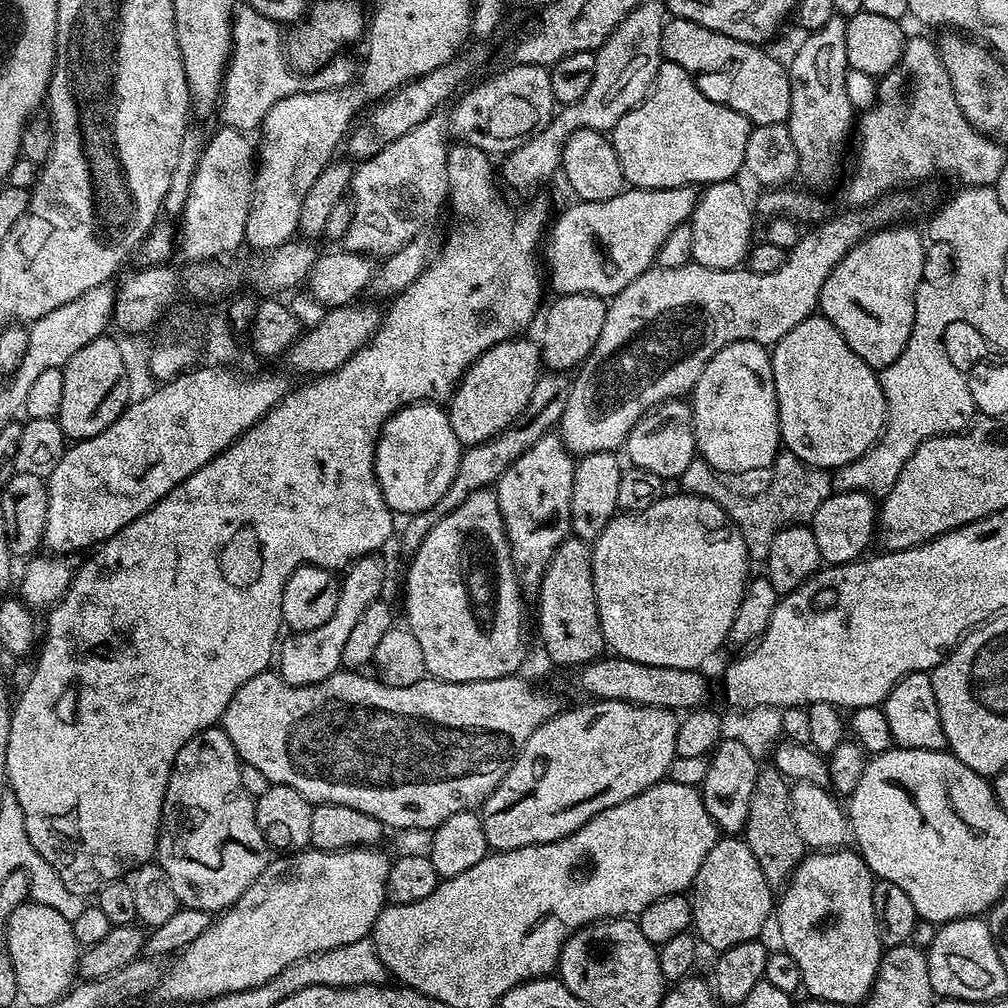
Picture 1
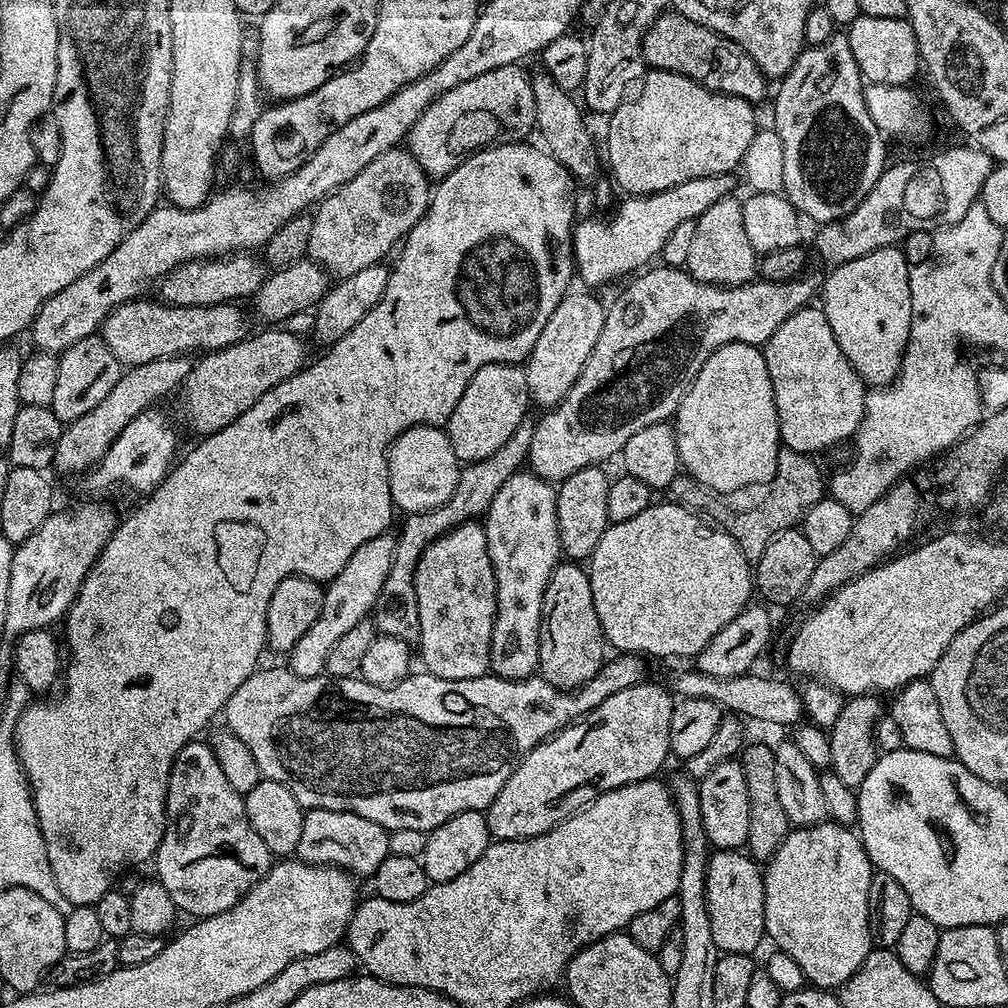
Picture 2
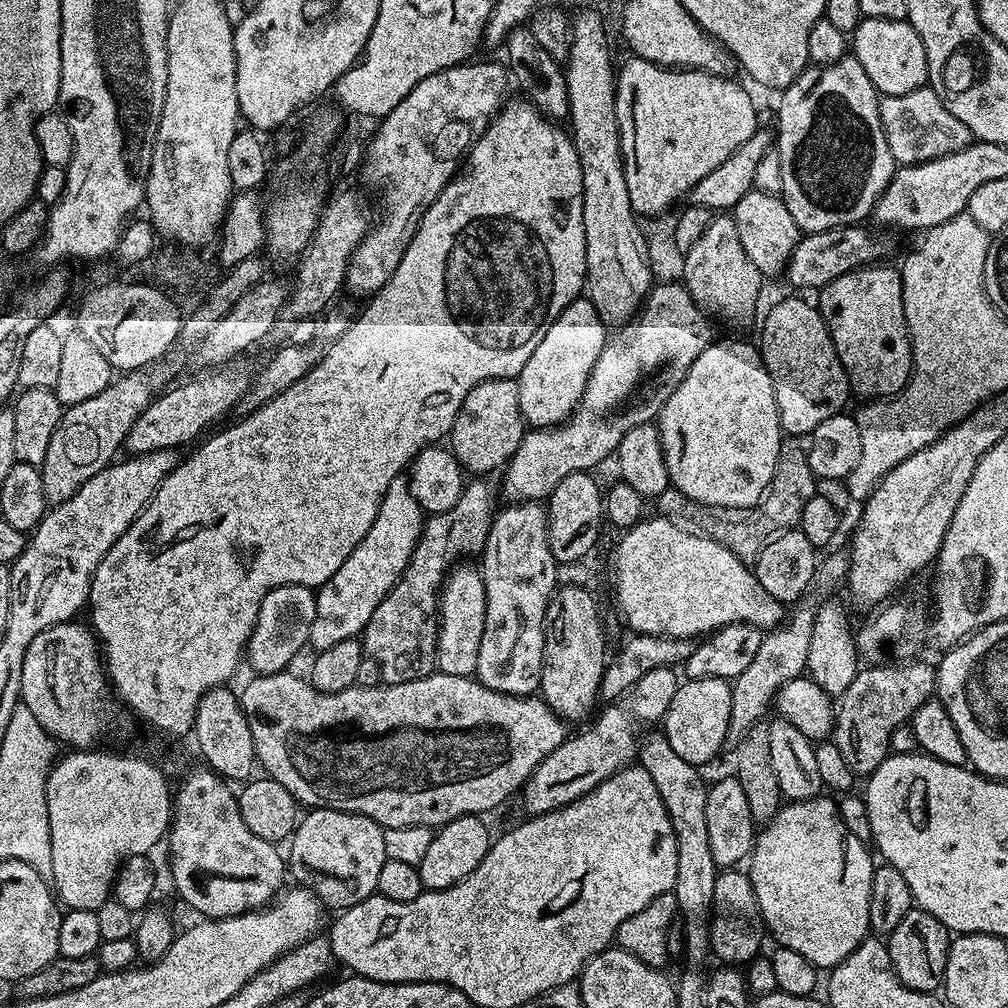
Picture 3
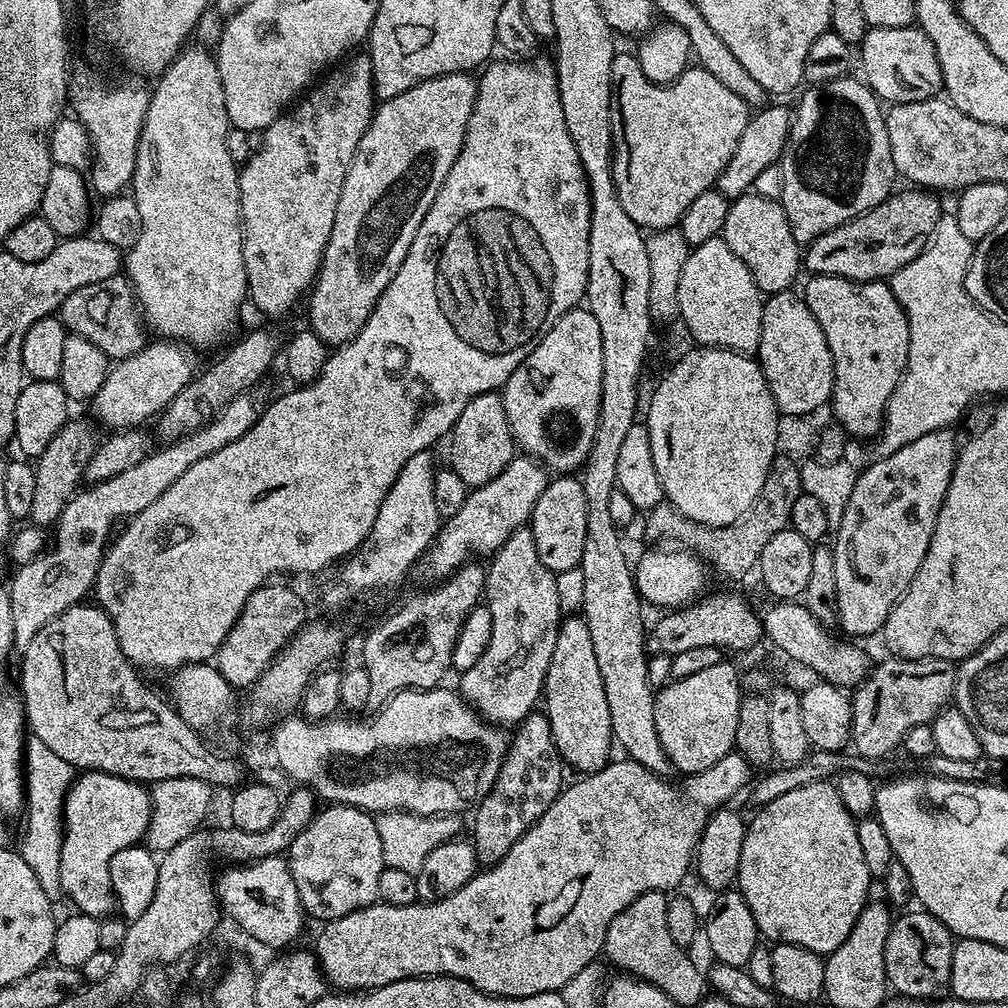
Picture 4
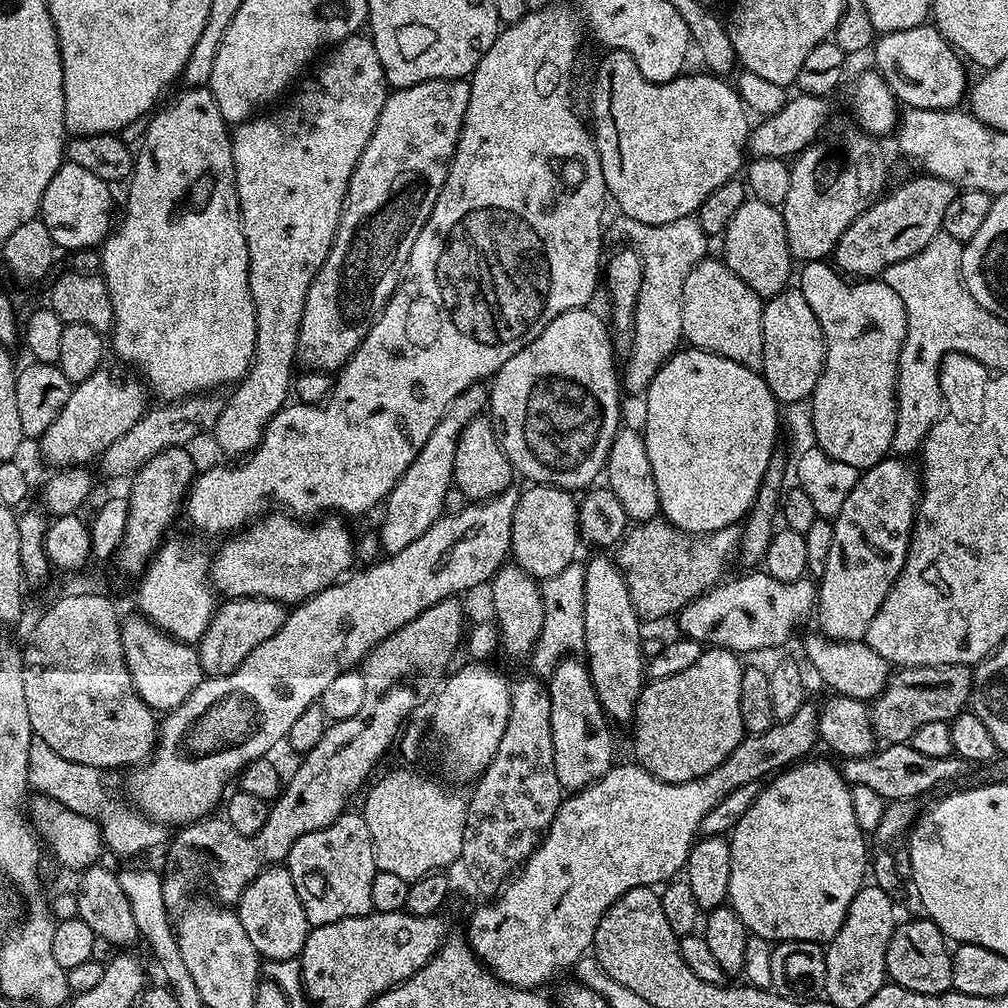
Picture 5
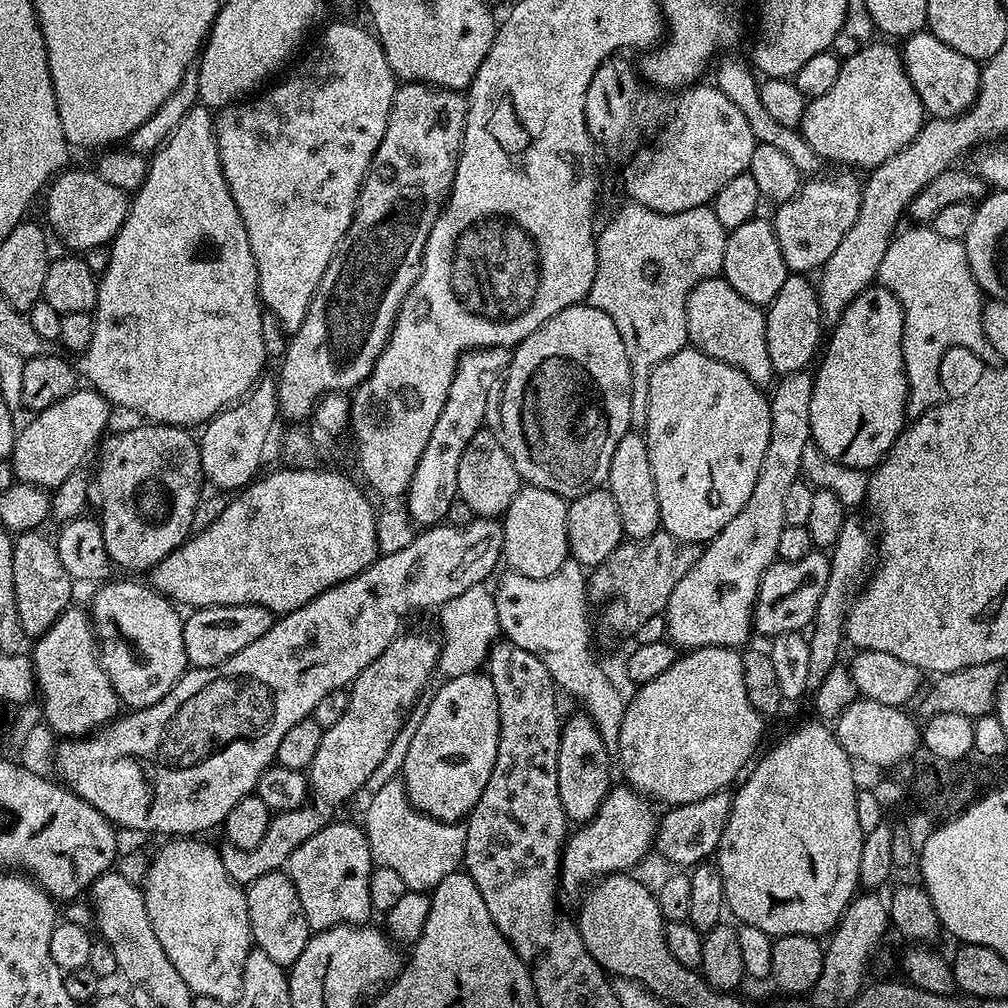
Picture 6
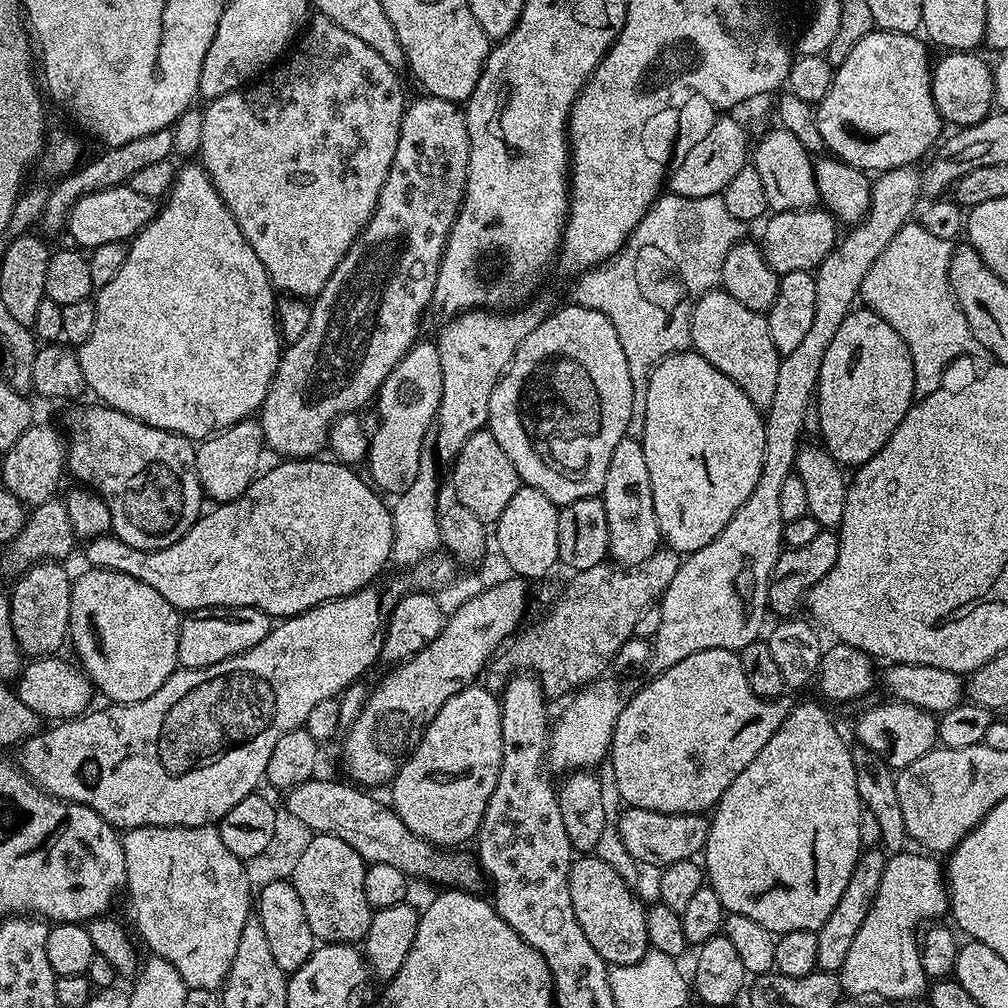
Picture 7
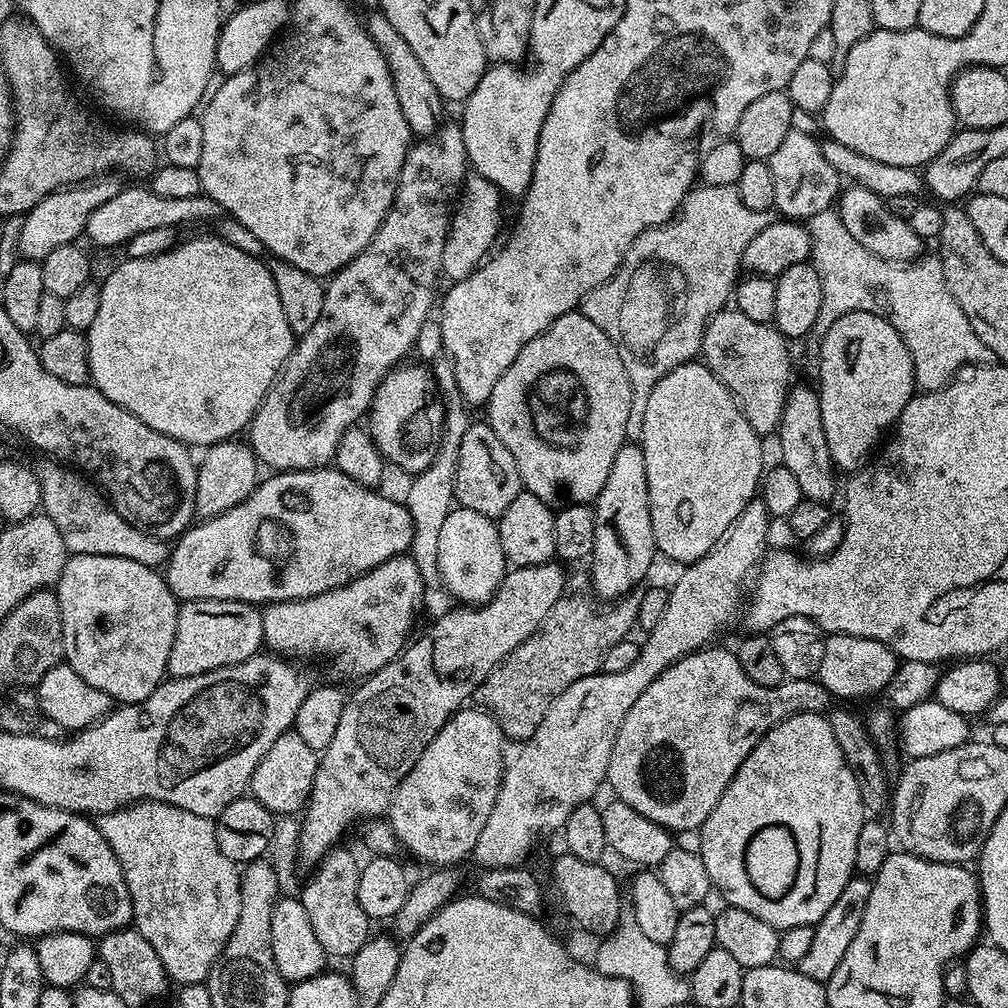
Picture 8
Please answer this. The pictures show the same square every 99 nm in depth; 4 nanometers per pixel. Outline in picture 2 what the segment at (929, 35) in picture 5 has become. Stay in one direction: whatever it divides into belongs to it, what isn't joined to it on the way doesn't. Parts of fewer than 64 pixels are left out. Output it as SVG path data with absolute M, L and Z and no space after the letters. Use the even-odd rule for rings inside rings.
M862 14L854 23L847 25L846 35L850 54L854 54L854 62L858 62L858 70L869 84L908 86L913 83L916 71L921 71L918 42L907 19L870 18Z

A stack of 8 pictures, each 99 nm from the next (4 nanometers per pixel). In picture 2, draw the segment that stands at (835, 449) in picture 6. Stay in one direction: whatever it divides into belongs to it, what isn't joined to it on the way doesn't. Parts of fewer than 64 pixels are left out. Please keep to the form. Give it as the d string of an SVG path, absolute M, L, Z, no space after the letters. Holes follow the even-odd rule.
M899 247L879 248L862 258L847 260L844 264L835 265L832 272L822 280L822 307L826 314L826 322L830 322L830 330L834 330L834 338L838 338L838 346L842 346L842 354L854 366L860 379L868 386L887 386L900 374L904 361L904 351L910 338L910 322L912 321L912 299L910 298L910 260L900 253Z

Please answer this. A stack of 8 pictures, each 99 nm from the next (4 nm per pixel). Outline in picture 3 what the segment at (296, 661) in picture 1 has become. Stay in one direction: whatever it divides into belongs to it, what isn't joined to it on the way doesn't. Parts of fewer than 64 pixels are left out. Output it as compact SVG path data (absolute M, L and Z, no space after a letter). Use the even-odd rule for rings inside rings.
M403 475L396 476L382 498L374 526L366 530L366 538L350 550L346 562L342 562L342 566L338 566L338 570L334 570L332 577L316 592L314 626L310 626L308 635L308 644L314 646L316 652L330 650L330 646L338 642L355 640L363 633L366 622L370 622L370 614L378 610L378 602L386 598L402 570L406 570L425 519L426 513L408 489L407 479Z

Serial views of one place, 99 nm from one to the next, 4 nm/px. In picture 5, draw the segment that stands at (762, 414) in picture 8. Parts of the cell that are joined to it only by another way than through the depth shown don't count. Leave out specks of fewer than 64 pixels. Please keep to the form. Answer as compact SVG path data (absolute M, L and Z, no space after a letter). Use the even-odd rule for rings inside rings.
M705 258L686 274L686 282L682 286L682 330L684 331L683 339L691 347L701 348L707 352L718 354L722 358L730 358L747 368L757 370L764 367L764 355L762 354L762 314L764 313L764 304L734 270L726 267L723 259Z

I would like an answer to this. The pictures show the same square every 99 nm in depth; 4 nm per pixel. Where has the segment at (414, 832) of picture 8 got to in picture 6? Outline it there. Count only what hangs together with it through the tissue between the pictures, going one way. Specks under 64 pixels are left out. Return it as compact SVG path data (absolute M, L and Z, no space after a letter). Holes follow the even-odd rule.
M483 671L446 681L438 688L440 689L429 702L420 725L413 730L412 737L408 740L408 749L404 752L402 781L413 807L432 819L454 824L472 813L478 798L482 798L482 790L486 790L486 782L490 782L490 770L494 770L500 737L498 694L494 694L494 686Z

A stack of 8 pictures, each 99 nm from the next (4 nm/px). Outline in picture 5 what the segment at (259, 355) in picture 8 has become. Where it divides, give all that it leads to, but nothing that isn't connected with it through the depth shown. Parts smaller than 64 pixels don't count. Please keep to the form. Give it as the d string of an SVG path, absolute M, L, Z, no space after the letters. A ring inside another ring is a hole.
M185 87L183 91L177 94L173 104L166 105L164 109L161 107L147 121L147 124L149 123L148 129L144 132L144 141L141 142L140 149L138 147L135 149L132 174L126 184L128 187L128 209L124 212L124 221L120 224L120 232L113 231L105 239L102 251L99 253L104 285L108 287L112 303L111 351L113 348L125 360L123 363L129 369L135 370L137 373L144 372L143 379L146 381L151 395L153 397L161 396L159 399L164 402L182 400L186 396L204 394L209 390L220 390L216 388L222 387L223 384L235 385L248 373L256 345L256 311L248 281L248 243L244 237L244 225L240 222L240 203L236 193L230 125L222 118L222 110L218 110L218 102L214 102L212 93L208 91L207 87Z

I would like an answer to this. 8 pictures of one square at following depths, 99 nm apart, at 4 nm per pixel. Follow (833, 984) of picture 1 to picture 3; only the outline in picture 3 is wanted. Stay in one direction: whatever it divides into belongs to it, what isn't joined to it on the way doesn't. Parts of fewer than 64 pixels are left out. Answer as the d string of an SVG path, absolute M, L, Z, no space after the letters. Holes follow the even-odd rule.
M826 796L785 803L776 811L776 817L757 831L756 842L746 861L767 935L771 939L773 936L779 947L798 950L817 970L835 968L863 940L869 939L870 886L874 871L873 853L868 853L866 844L846 830L837 801L827 800Z

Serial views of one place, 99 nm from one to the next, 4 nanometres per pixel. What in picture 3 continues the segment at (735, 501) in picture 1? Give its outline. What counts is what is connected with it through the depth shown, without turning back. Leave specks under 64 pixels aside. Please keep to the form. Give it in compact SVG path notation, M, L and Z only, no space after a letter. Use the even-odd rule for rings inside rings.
M796 438L781 439L780 457L776 459L776 469L762 498L758 498L758 502L749 508L719 508L699 504L692 514L694 530L701 536L709 536L711 540L718 536L720 544L724 544L726 550L733 552L743 564L755 565L758 554L762 554L769 540L799 525L806 502L817 495L817 483L818 479L807 461L805 445Z

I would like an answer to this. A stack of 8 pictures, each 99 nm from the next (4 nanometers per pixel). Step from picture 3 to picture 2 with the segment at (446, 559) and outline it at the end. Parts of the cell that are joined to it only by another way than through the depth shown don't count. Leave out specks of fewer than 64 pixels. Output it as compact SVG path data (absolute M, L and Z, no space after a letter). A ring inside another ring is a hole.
M525 422L510 434L510 442L490 454L490 458L482 458L473 464L464 464L460 470L460 481L454 486L454 494L442 506L425 512L414 512L403 517L404 525L395 533L394 562L390 562L390 574L386 574L386 582L382 582L382 594L378 594L378 602L374 609L376 630L379 635L402 638L409 642L420 639L420 623L418 622L418 598L416 597L416 567L422 554L439 536L445 536L451 528L469 523L473 518L480 518L487 513L490 502L494 502L494 494L502 490L502 482L521 471L529 463L528 451L534 438L535 423Z

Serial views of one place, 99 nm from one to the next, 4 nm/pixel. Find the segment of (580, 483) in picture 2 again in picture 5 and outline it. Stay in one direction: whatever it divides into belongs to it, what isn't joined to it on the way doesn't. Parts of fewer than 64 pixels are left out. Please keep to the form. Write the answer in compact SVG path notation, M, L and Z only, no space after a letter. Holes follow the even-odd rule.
M532 484L528 489L520 492L518 506L514 510L510 553L516 567L522 569L528 576L532 576L537 582L545 582L552 576L562 573L566 566L570 566L572 561L577 559L576 547L581 547L581 544L578 500L569 489L555 488L553 484Z

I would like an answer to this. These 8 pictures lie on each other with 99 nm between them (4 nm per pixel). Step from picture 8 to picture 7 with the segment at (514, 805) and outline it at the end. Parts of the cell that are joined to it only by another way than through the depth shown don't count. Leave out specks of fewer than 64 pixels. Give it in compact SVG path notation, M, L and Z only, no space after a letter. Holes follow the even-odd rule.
M915 167L891 168L888 172L881 172L871 181L872 201L867 210L867 216L859 224L851 229L848 237L841 239L832 253L815 269L816 289L814 290L814 322L810 331L802 337L802 342L794 350L783 353L778 366L778 379L774 390L774 402L766 410L764 416L764 457L762 458L762 474L758 483L754 485L754 491L750 498L738 506L738 514L726 522L722 534L714 538L702 550L687 553L681 559L678 574L670 581L670 586L658 601L658 607L662 614L662 623L658 625L658 634L653 636L652 662L650 665L653 673L659 674L670 670L670 666L678 666L682 658L690 658L690 654L698 654L698 650L730 650L739 653L741 648L750 646L750 642L761 639L764 628L764 615L769 615L768 584L772 581L772 571L784 544L785 521L782 518L781 491L782 485L788 476L793 475L796 466L796 452L802 443L800 431L804 428L804 415L813 403L816 394L816 383L820 381L822 370L822 358L826 358L826 350L838 334L838 326L853 311L857 303L860 287L878 254L890 246L894 234L902 230L904 224L913 219L912 211L916 208L916 199L921 199L920 172ZM608 679L594 680L581 687L567 701L569 704L561 710L560 717L557 720L555 717L550 728L546 757L547 767L553 773L571 774L577 770L592 770L609 755L612 731L614 726L618 726L618 714L622 714L626 696L625 693L620 693L620 688L614 681Z

